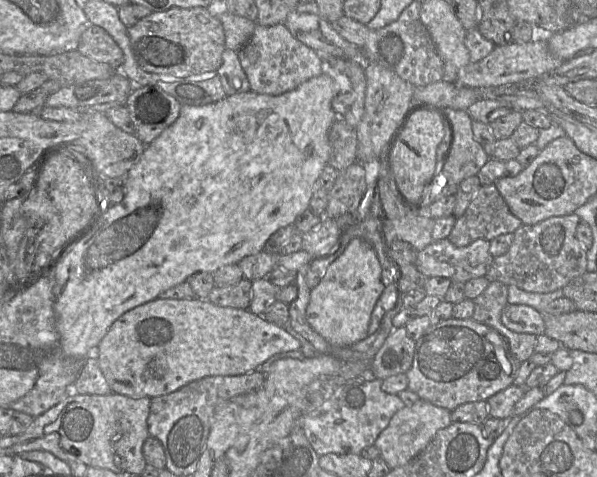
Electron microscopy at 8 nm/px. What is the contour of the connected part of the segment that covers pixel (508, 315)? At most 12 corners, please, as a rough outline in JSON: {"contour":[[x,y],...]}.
{"contour":[[508,303],[501,320],[510,330],[544,333],[543,315],[528,305]]}

